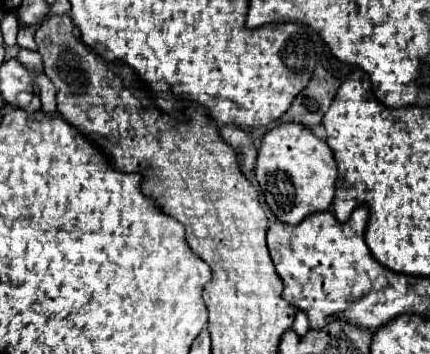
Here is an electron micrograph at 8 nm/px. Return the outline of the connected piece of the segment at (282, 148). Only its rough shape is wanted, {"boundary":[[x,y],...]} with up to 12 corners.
{"boundary":[[269,130],[257,182],[279,222],[331,210],[337,164],[311,130]]}

